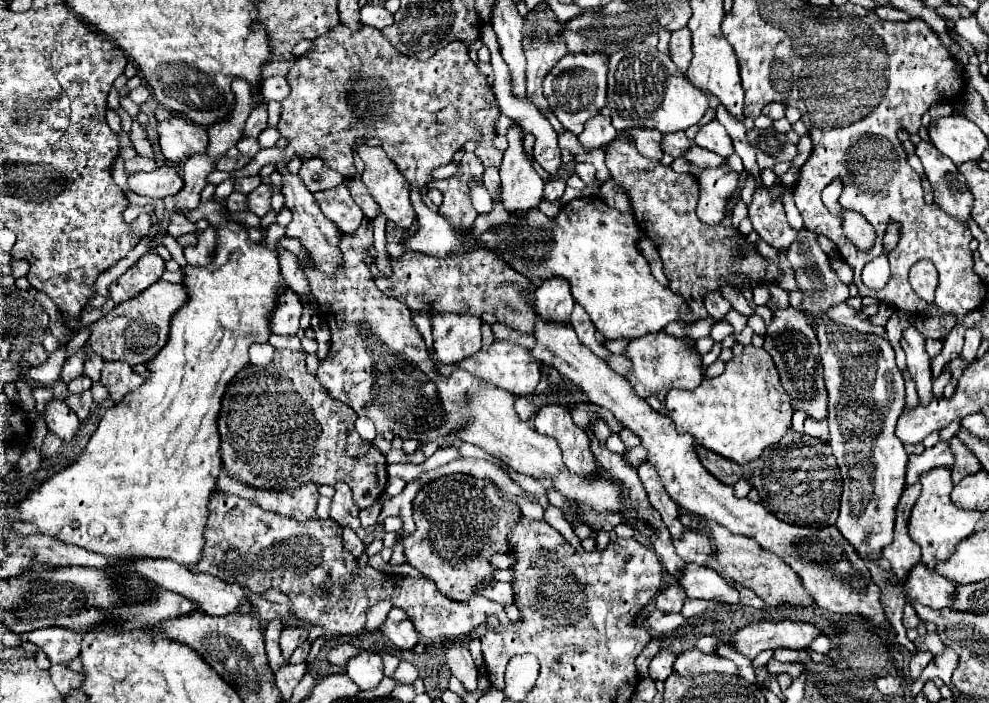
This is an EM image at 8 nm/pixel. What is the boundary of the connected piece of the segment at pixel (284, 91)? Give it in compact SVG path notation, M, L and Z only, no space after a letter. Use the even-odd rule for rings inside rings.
M269 77L265 79L265 87L261 87L265 93L265 101L283 101L289 95L289 83L285 77Z

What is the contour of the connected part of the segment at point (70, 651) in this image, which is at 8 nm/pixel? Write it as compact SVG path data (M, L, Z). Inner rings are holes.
M47 627L47 629L35 629L23 635L25 641L37 645L51 663L65 663L75 657L79 657L81 641L77 643L75 631L65 631L63 627Z

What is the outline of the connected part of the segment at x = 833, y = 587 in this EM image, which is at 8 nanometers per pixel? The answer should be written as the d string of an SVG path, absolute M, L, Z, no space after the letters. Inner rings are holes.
M537 315L537 345L531 353L535 359L551 365L563 377L577 383L591 403L609 409L617 421L641 437L641 445L649 451L647 461L657 469L665 491L679 507L705 519L713 519L731 533L751 537L763 549L779 555L801 577L805 589L811 591L819 607L839 615L859 615L865 621L871 621L873 627L883 627L887 623L885 609L879 601L879 587L873 583L865 561L855 553L847 539L843 539L837 527L789 525L771 515L763 505L753 503L747 497L737 499L729 485L719 483L719 479L707 473L699 463L691 435L677 433L675 423L671 423L667 415L653 411L647 401L639 399L623 375L615 373L601 357L579 343L579 337L569 323L547 323L547 319L539 319Z

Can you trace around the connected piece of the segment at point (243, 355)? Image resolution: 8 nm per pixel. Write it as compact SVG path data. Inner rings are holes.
M209 199L195 211L183 211L183 215L193 223L207 219L217 231L217 245L209 265L185 265L181 269L189 299L181 311L173 315L165 347L147 363L151 377L137 387L137 391L127 393L119 405L107 409L99 429L93 433L87 449L77 461L47 479L17 505L17 511L21 521L37 525L41 533L89 551L121 559L175 559L189 567L199 561L205 541L203 531L209 497L215 491L215 479L223 467L217 429L223 395L241 367L249 365L247 349L253 343L267 343L271 335L271 307L275 307L277 295L289 289L289 285L279 271L277 255L265 245L253 243L245 225L229 217L223 201Z

